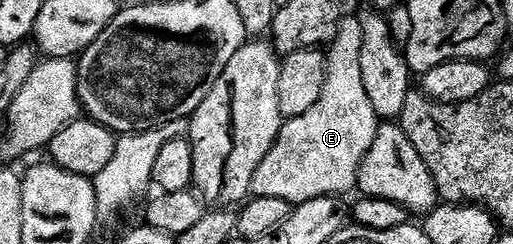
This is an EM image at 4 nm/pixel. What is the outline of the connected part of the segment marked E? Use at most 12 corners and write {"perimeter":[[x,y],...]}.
{"perimeter":[[339,20],[321,99],[284,122],[252,196],[356,190],[381,122],[361,25]]}

